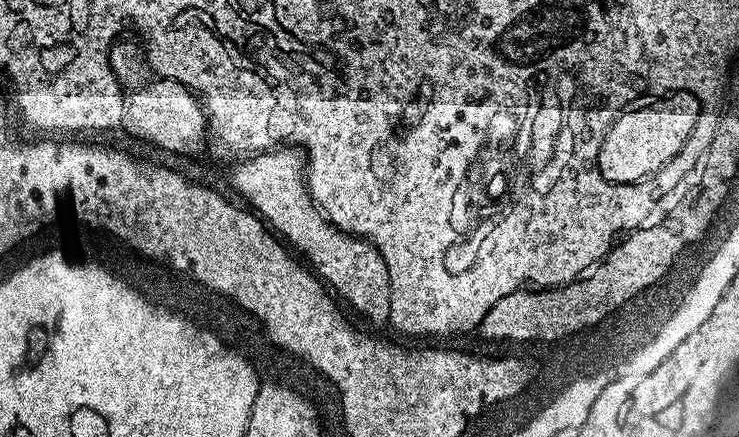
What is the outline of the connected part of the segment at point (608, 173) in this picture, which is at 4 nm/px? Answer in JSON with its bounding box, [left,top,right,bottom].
[596,92,701,184]

